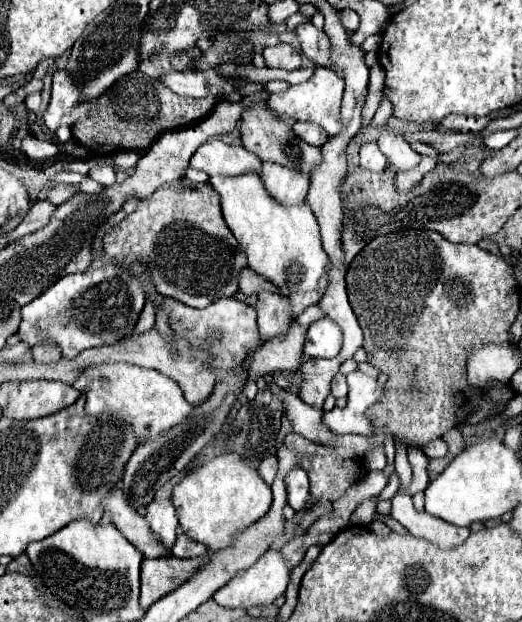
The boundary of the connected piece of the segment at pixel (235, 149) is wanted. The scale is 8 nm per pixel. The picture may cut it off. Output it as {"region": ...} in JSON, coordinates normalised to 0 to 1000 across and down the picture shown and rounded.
{"region":[[[404,223],[370,246],[366,268],[389,272],[400,285],[462,281],[481,275],[500,278],[500,256],[462,233],[435,233],[423,223]]]}

